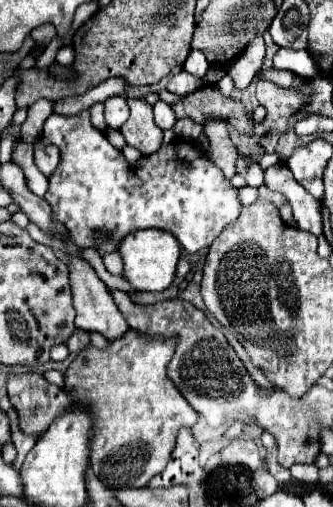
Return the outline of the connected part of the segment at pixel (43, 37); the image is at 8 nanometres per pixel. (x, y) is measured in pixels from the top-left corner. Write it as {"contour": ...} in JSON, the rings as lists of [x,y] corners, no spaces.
{"contour":[[[41,25],[41,27],[37,27],[37,29],[31,31],[31,37],[33,37],[37,43],[43,43],[43,45],[51,43],[51,39],[53,39],[55,35],[57,35],[57,31],[55,31],[53,25]]]}

